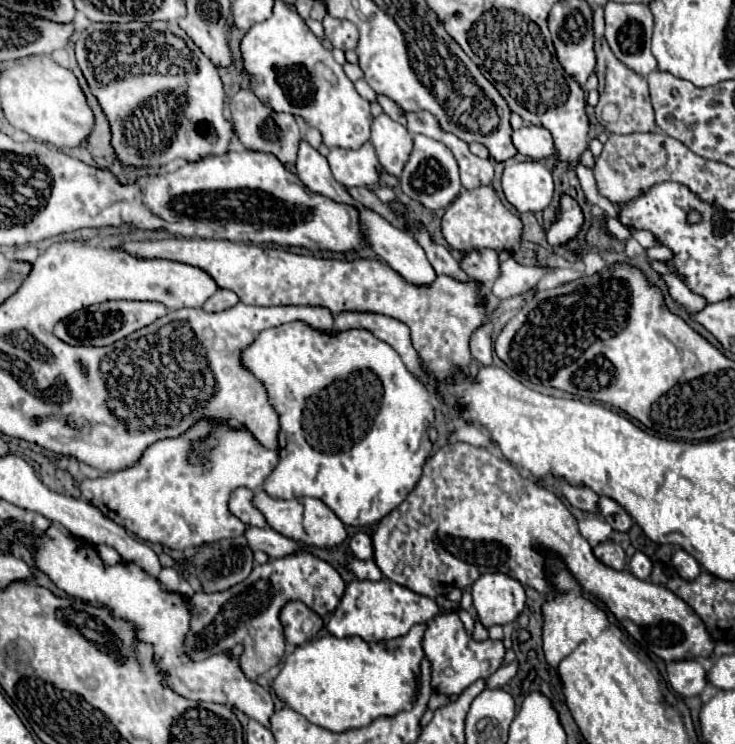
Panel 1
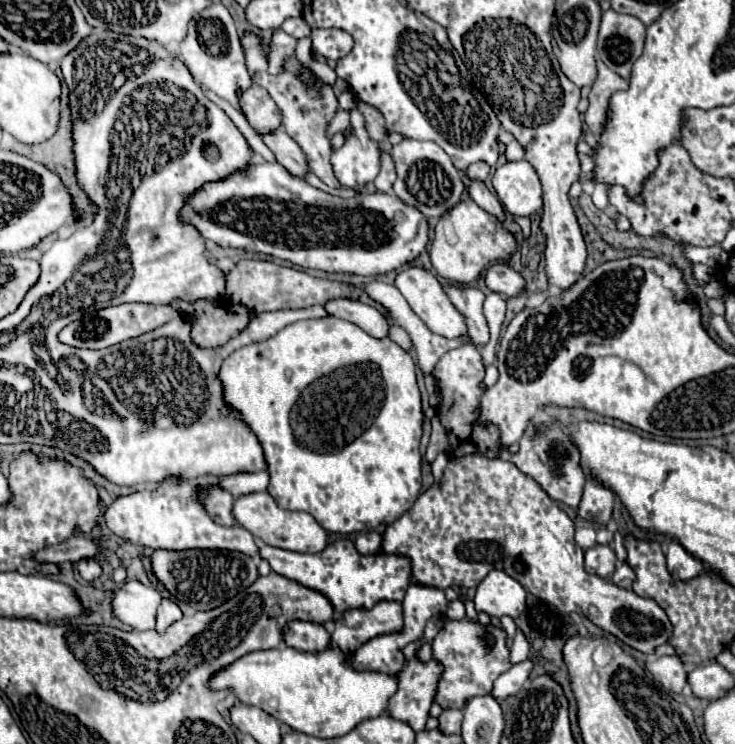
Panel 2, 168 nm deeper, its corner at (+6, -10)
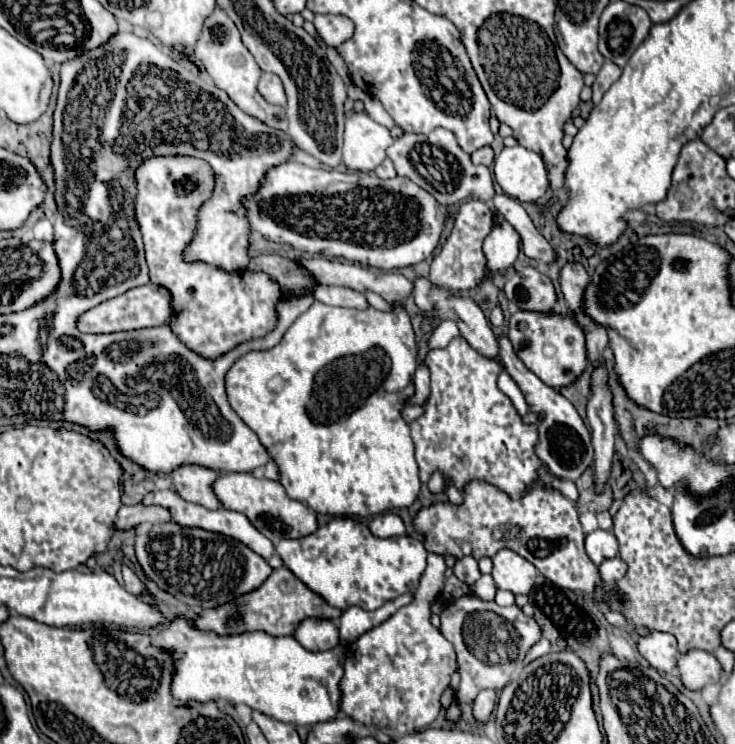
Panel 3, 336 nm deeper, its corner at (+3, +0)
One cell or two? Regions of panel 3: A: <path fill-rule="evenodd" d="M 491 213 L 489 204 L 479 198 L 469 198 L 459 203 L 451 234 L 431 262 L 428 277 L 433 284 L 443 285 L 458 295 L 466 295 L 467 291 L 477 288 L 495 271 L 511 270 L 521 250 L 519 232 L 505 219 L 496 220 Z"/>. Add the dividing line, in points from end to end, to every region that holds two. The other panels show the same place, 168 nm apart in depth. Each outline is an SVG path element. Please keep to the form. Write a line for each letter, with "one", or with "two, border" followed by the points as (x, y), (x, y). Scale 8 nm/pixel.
A: two, border (496, 220), (482, 244), (482, 252), (486, 259), (486, 271), (489, 274)

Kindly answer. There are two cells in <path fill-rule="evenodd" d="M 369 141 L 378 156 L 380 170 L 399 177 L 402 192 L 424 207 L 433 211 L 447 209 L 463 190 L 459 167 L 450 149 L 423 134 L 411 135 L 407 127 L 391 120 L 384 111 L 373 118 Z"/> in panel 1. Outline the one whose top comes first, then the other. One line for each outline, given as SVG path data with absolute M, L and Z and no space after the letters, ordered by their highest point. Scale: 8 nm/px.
M383 111L373 118L369 141L378 156L380 170L400 177L413 149L413 135L407 127L391 120Z
M413 135L413 149L399 177L402 192L433 211L447 209L463 190L454 154L445 144L424 136Z

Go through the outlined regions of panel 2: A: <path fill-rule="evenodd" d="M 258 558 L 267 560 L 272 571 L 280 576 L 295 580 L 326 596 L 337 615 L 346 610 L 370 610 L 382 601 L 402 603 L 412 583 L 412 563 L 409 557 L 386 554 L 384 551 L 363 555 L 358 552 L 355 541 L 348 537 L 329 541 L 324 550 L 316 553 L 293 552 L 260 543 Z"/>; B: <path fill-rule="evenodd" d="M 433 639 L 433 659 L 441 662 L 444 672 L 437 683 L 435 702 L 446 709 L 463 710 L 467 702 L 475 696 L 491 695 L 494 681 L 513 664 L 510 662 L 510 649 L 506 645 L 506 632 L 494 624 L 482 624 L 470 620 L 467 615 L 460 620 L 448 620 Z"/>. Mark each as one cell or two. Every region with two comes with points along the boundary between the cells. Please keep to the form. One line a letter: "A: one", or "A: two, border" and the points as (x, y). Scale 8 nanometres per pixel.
A: one
B: one

